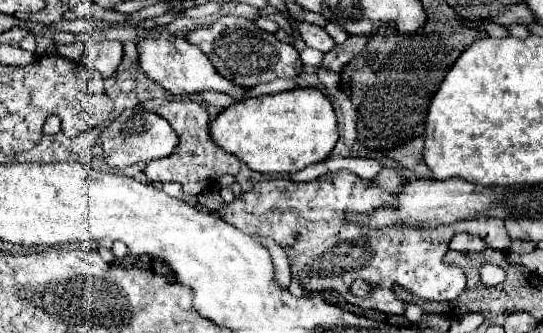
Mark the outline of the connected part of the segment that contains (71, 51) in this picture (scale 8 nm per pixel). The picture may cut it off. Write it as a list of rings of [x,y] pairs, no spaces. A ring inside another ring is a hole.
[[[72,42],[72,44],[66,44],[66,46],[60,46],[58,48],[58,54],[62,58],[68,58],[68,60],[74,60],[78,62],[80,60],[80,52],[84,50],[84,44],[82,42]]]

